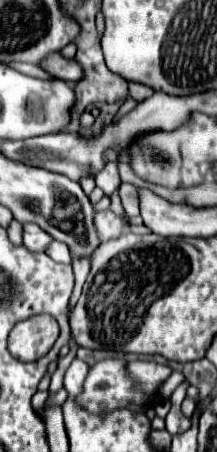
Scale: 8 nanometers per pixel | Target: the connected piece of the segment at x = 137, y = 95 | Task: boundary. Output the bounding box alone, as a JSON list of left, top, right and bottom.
[128,83,154,101]

